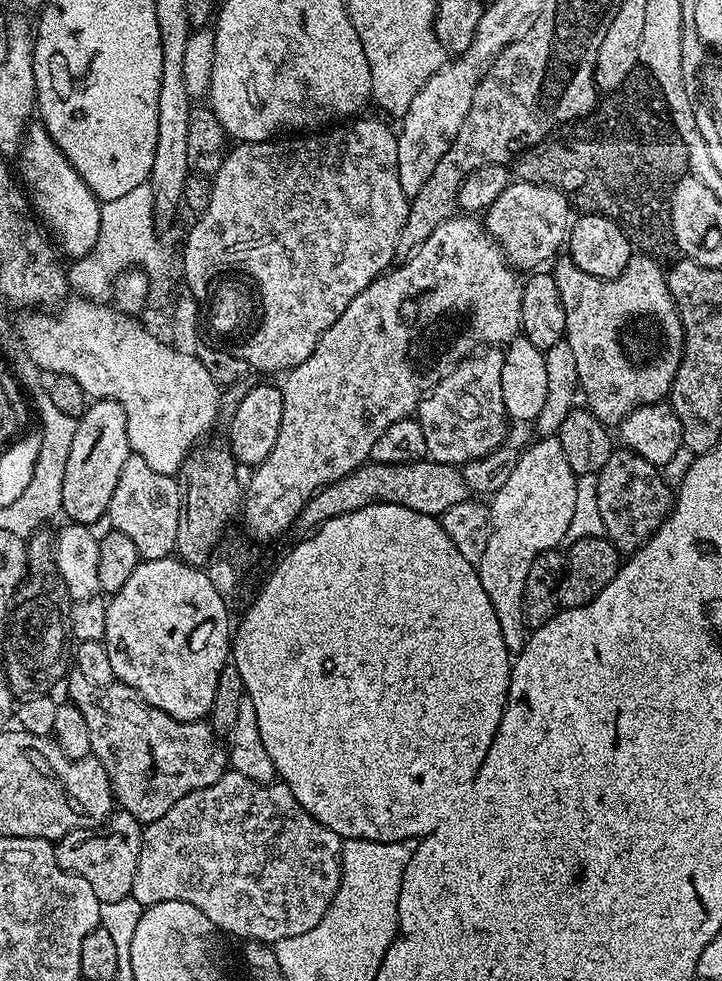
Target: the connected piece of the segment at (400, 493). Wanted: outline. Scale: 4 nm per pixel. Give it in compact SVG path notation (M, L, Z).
M423 459L409 464L374 464L365 462L350 474L338 478L338 482L330 482L318 494L304 504L300 517L296 519L295 531L308 534L320 527L330 518L338 518L342 514L350 514L354 510L362 510L375 504L393 504L406 506L406 510L418 510L418 514L440 517L450 506L469 499L470 493L464 473L457 465L443 464L437 460Z

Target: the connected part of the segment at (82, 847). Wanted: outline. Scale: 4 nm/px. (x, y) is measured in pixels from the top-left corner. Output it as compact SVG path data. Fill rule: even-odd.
M123 810L113 811L97 828L79 828L55 841L58 866L86 878L86 882L90 882L90 890L94 890L101 904L118 902L118 898L132 894L134 874L138 870L141 835L142 825L134 818L134 814Z

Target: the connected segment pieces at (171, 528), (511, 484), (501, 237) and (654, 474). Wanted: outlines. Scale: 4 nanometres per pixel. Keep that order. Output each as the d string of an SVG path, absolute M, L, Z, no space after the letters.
M130 454L126 466L122 466L118 486L114 486L114 498L110 498L106 513L113 529L134 541L141 560L157 560L175 553L181 515L182 488L177 477L158 474L158 470L153 470L141 456Z
M536 438L525 452L521 451L516 458L514 471L502 490L490 497L490 538L486 542L486 554L482 554L478 571L482 578L482 590L498 614L498 626L502 626L502 642L506 642L509 653L521 652L528 641L530 629L524 618L524 587L526 574L530 574L530 562L543 552L559 549L565 543L564 535L570 530L570 518L574 515L574 502L578 495L576 489L576 472L570 470L566 462L566 453L562 451L562 442L558 438Z
M509 183L498 198L483 213L484 229L496 239L496 245L504 251L504 259L517 270L536 270L548 259L551 261L557 255L556 251L563 249L570 227L570 205L567 196L557 188L548 188L545 184Z
M620 446L612 451L606 466L602 466L595 478L604 535L622 554L638 551L672 512L674 492L664 481L663 471L657 465L646 462L646 458Z

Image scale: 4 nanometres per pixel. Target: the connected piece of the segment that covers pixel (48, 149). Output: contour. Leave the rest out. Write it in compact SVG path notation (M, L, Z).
M29 124L24 134L24 143L20 145L19 160L18 176L29 205L34 209L39 223L47 229L51 239L58 245L59 251L65 257L68 255L68 258L87 255L98 242L101 201L97 200L90 186L82 182L78 170L70 166L70 162L64 157L62 150L58 150L43 124Z

